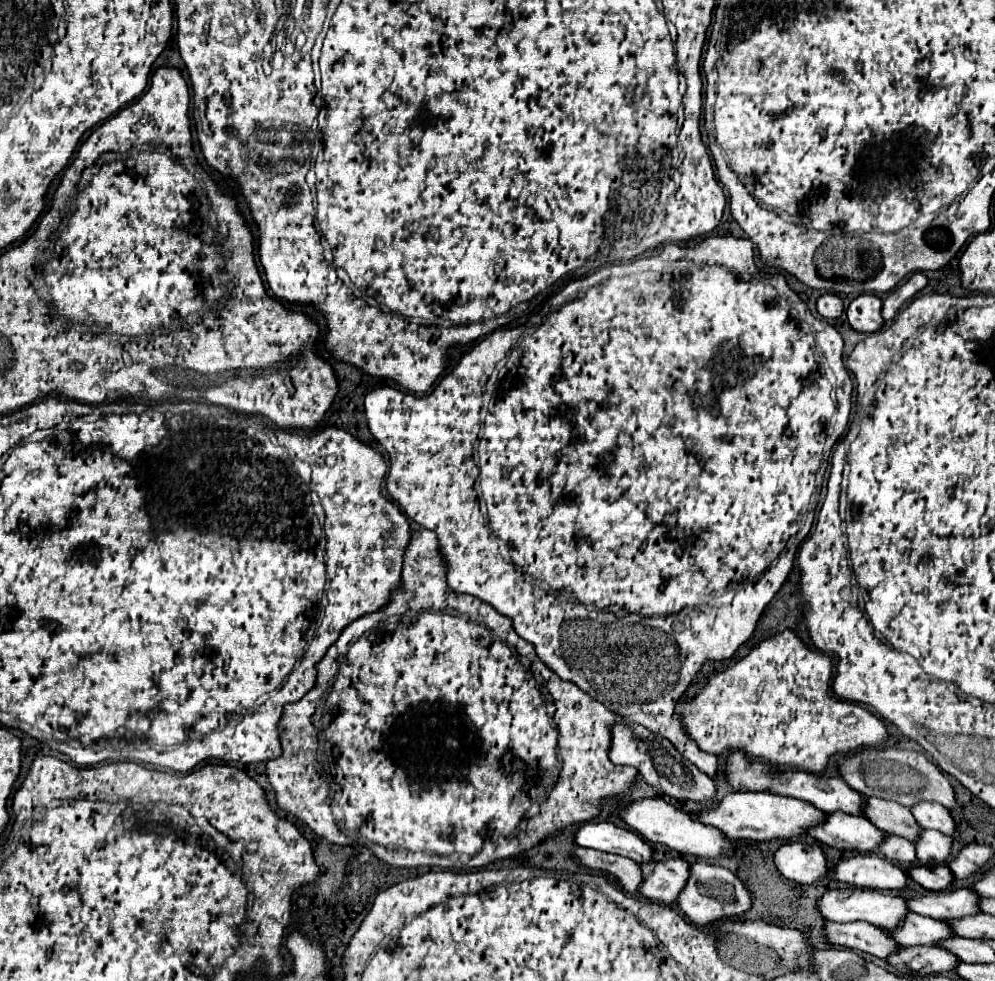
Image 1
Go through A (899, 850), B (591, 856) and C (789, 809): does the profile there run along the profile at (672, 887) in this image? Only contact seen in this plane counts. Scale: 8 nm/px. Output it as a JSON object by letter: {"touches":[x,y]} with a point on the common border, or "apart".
{"A":"apart","B":{"touches":[641,883]},"C":"apart"}

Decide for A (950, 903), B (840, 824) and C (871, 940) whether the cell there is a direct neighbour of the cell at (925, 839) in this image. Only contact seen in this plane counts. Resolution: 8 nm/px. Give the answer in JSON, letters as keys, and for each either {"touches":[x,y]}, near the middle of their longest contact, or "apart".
{"A":"apart","B":"apart","C":"apart"}

